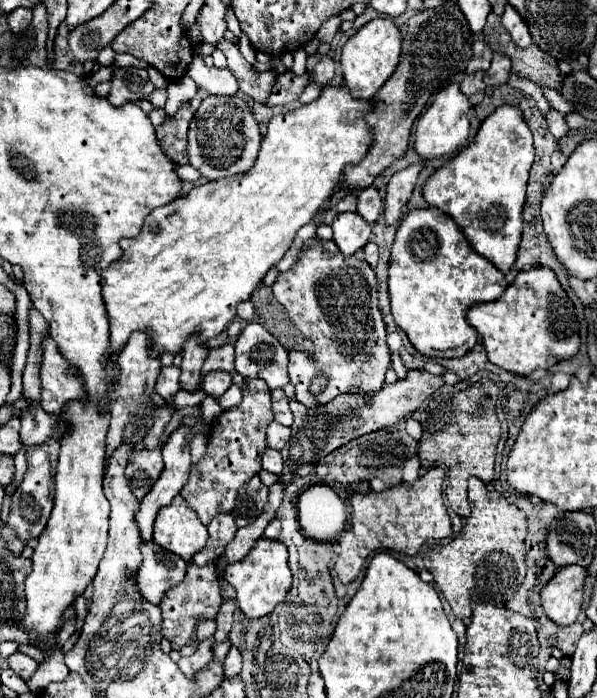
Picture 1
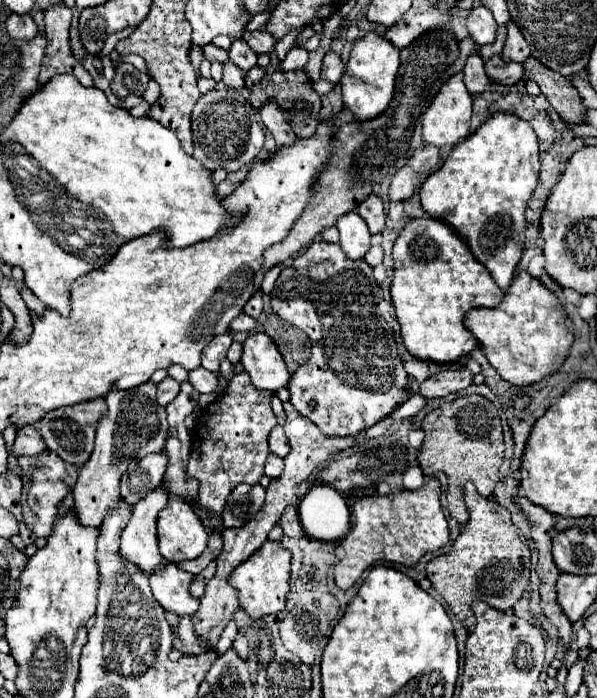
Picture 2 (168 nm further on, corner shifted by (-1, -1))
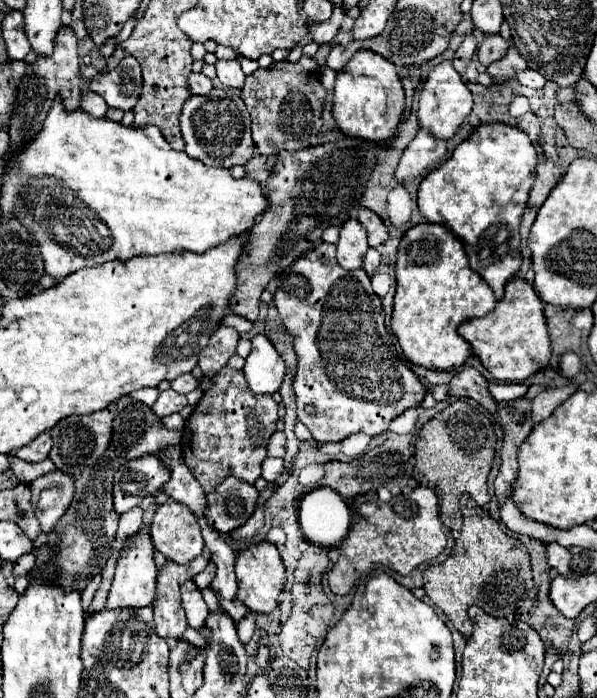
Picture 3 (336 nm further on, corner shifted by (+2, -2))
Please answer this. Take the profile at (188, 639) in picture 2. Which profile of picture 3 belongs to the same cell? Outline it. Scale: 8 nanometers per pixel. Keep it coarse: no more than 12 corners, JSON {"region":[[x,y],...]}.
{"region":[[166,561],[156,575],[154,625],[178,639],[188,627],[180,587],[208,565]]}

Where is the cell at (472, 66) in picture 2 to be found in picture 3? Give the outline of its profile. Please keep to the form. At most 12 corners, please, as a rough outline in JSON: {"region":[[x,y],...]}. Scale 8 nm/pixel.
{"region":[[464,35],[454,53],[454,69],[464,73],[476,51],[476,37]]}

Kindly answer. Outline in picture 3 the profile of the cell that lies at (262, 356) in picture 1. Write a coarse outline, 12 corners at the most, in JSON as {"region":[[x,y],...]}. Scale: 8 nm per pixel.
{"region":[[266,335],[252,339],[244,375],[254,393],[280,389],[286,365]]}

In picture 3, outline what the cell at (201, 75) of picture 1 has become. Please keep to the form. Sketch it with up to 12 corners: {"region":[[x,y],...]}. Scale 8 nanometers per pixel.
{"region":[[216,61],[224,87],[242,89],[246,77],[238,61]]}

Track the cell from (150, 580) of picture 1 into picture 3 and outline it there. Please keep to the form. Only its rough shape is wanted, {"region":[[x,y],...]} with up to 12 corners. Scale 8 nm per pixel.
{"region":[[194,581],[182,585],[188,625],[200,629],[208,607]]}

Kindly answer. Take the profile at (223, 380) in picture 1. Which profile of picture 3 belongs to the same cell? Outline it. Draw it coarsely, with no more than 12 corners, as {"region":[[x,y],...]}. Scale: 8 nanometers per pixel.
{"region":[[190,373],[170,381],[176,393],[190,393],[196,387],[196,377]]}

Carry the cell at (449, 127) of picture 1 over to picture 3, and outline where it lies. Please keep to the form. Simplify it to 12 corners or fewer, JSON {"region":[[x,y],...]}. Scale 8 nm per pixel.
{"region":[[452,61],[432,67],[418,99],[418,123],[452,139],[472,93]]}

